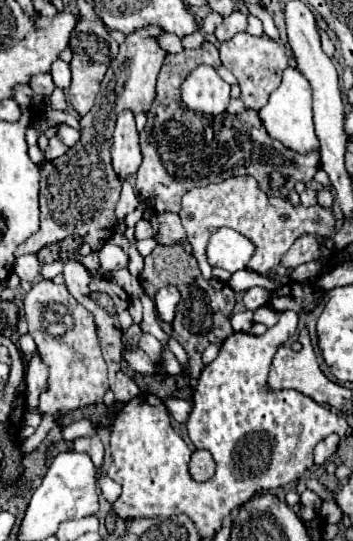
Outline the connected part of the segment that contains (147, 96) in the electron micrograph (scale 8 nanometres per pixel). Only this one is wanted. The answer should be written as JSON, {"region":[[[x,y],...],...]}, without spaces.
{"region":[[[144,27],[130,33],[126,41],[120,45],[118,57],[112,61],[110,69],[102,79],[102,87],[94,107],[80,119],[82,137],[76,147],[82,151],[66,151],[62,157],[52,161],[52,171],[44,171],[42,167],[42,175],[48,181],[48,195],[44,195],[46,199],[42,199],[40,207],[40,229],[16,249],[16,255],[38,253],[42,247],[58,243],[68,235],[82,237],[82,241],[88,243],[92,251],[96,251],[100,243],[112,237],[116,225],[114,207],[118,203],[122,189],[120,179],[110,163],[112,131],[116,125],[116,117],[120,113],[148,113],[156,97],[156,77],[166,57],[166,51],[154,39],[160,33],[160,27]]]}

